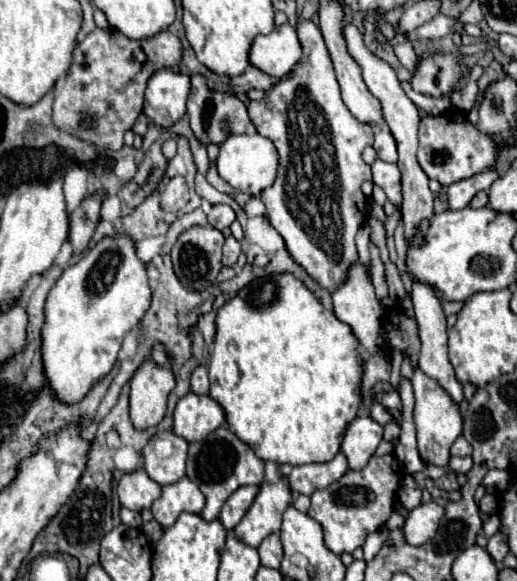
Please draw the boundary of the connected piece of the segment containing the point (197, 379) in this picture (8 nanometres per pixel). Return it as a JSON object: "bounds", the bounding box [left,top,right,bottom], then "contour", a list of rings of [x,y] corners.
{"bounds":[190,365,208,395],"contour":[[[204,365],[194,369],[190,379],[190,389],[196,395],[208,395],[208,369]]]}

